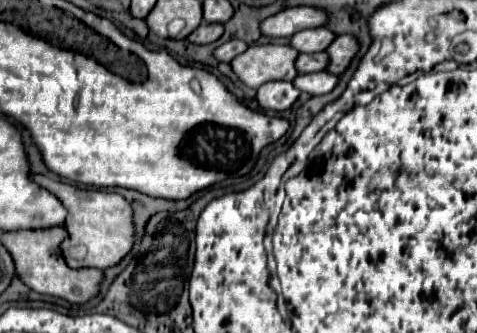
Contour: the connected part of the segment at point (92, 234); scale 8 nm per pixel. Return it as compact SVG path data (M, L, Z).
M32 175L32 179L50 193L54 193L68 207L68 239L62 245L62 253L68 267L96 267L104 271L108 267L118 265L130 253L134 245L134 209L122 195L98 189L80 189L48 179L44 175Z

